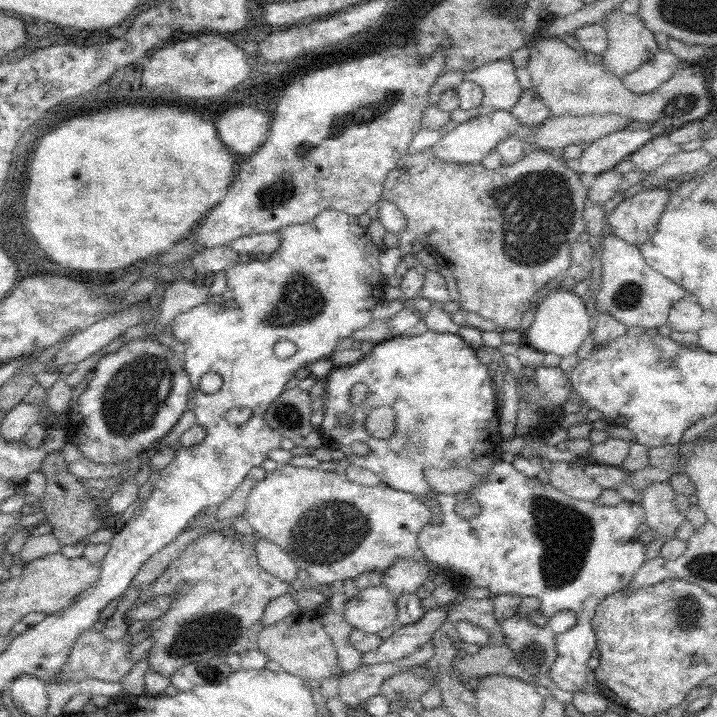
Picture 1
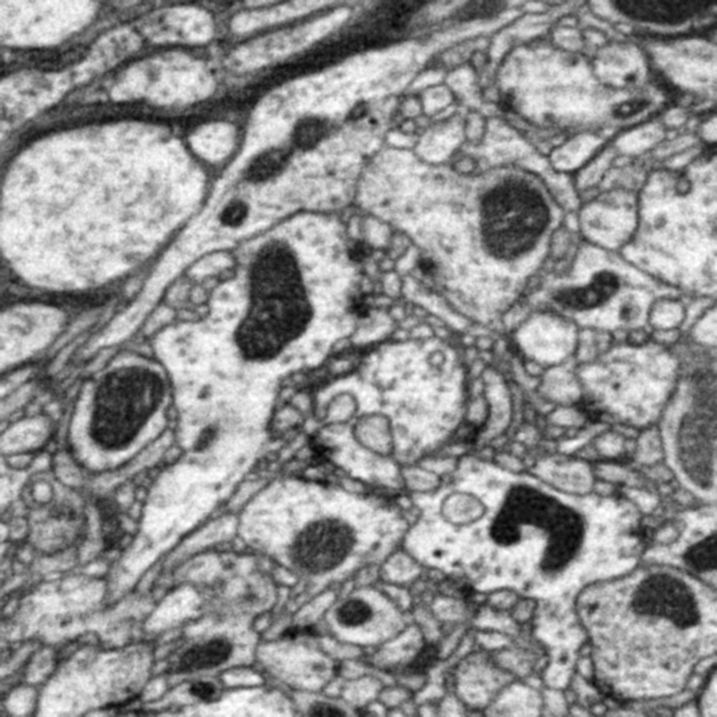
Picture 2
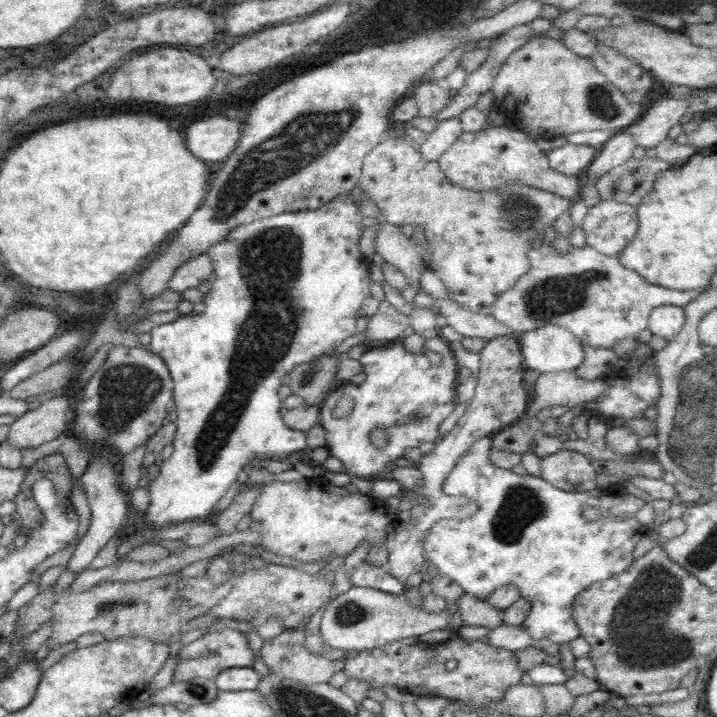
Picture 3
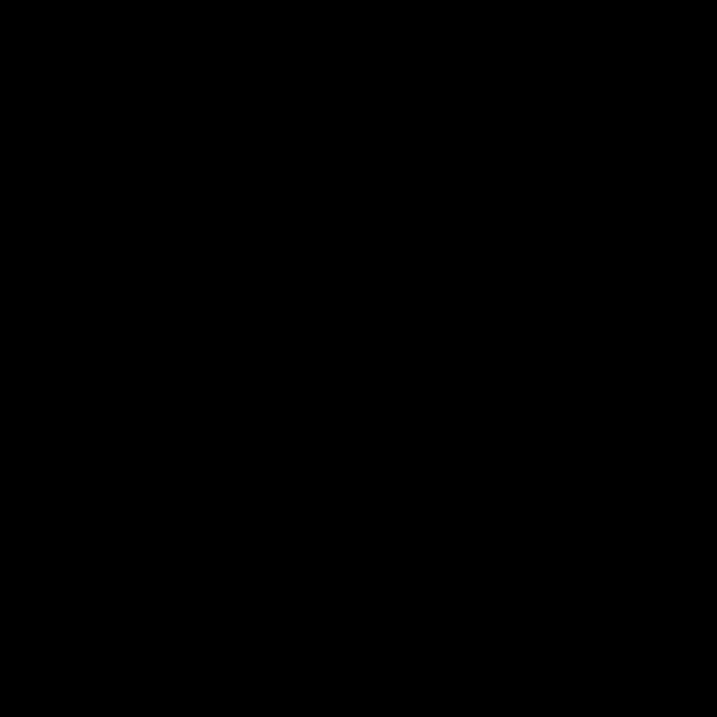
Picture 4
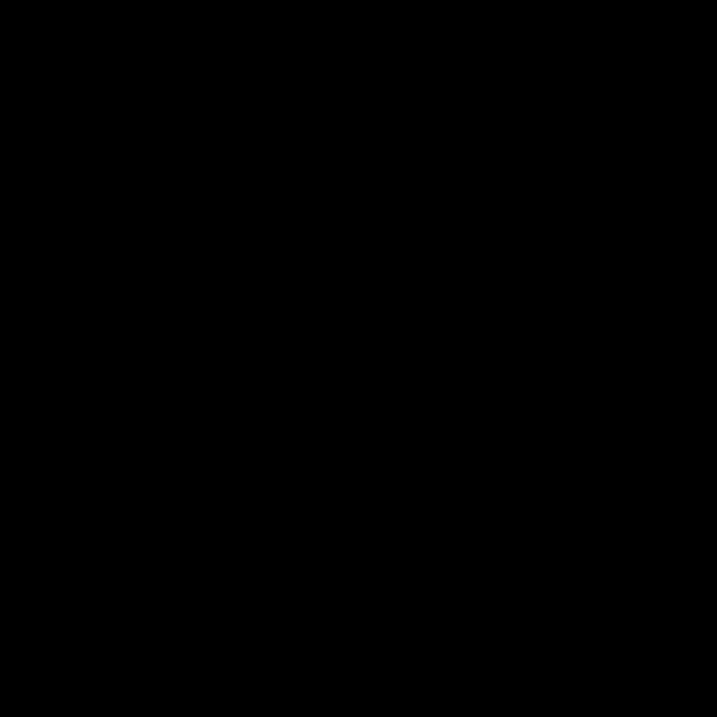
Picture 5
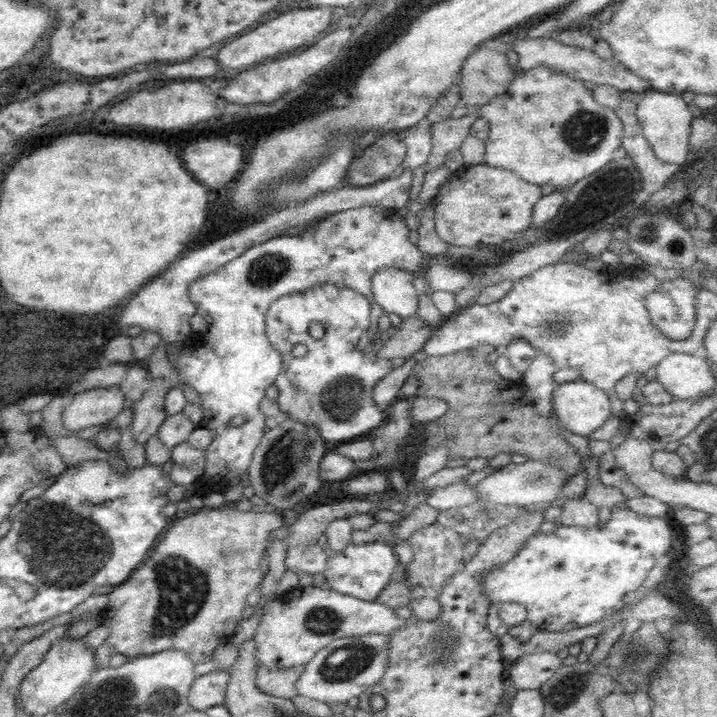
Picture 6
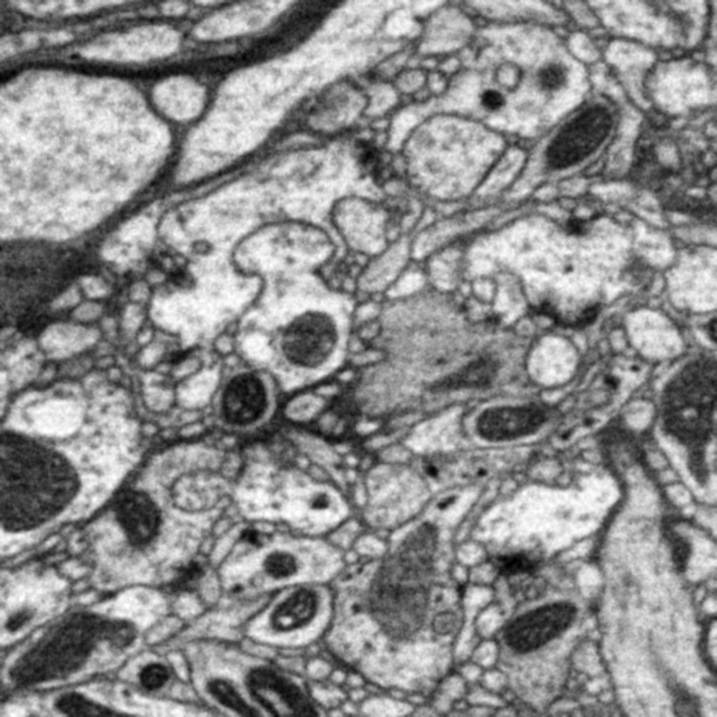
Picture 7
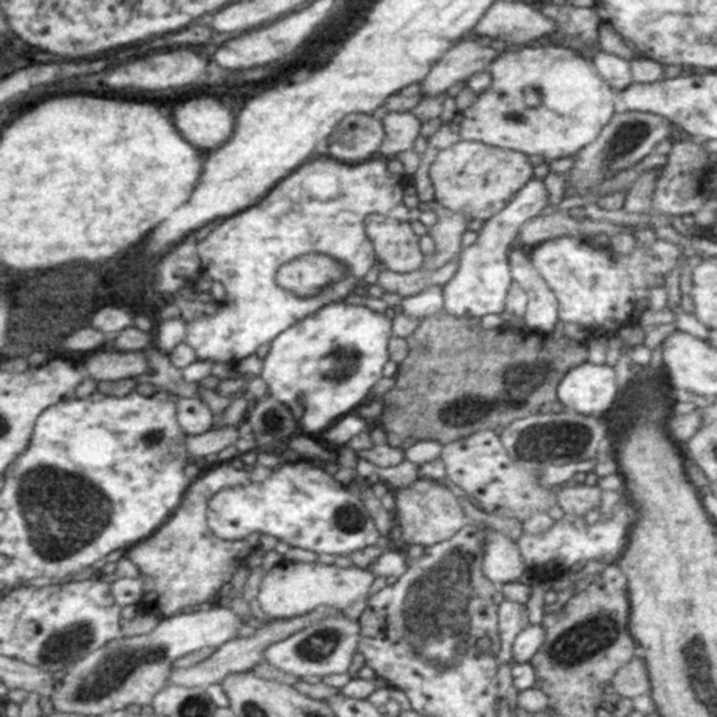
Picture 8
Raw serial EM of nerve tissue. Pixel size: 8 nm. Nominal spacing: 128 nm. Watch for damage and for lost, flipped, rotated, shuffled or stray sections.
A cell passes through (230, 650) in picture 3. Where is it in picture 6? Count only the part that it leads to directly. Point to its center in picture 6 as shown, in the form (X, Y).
(207, 692)

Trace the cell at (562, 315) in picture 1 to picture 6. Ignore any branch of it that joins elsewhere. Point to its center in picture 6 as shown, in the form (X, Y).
(582, 409)

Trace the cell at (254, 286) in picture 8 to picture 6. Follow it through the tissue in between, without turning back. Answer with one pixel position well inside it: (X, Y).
(230, 366)

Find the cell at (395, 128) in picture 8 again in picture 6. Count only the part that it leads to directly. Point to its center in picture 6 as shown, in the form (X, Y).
(417, 140)

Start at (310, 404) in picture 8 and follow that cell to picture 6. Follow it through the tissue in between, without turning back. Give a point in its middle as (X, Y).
(331, 388)

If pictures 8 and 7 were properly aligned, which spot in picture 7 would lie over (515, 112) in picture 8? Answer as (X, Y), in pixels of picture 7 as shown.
(489, 91)

